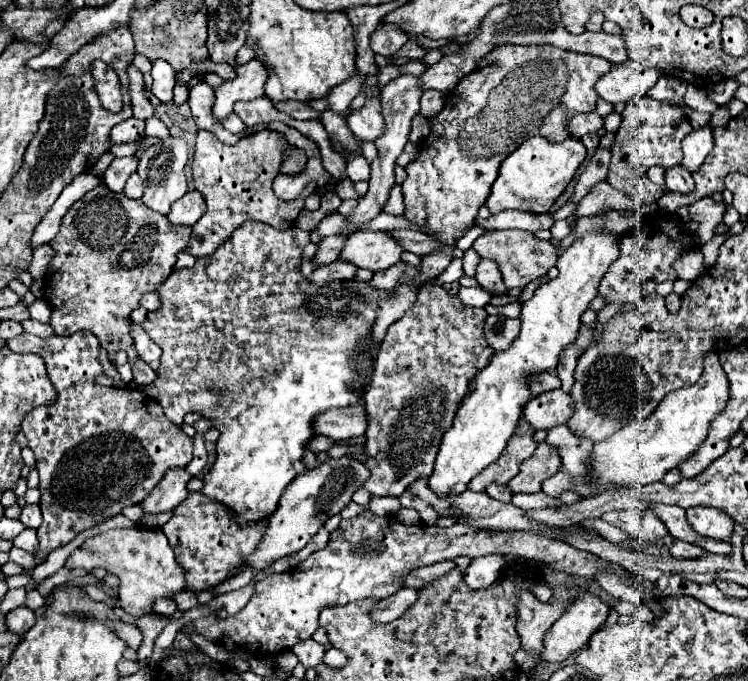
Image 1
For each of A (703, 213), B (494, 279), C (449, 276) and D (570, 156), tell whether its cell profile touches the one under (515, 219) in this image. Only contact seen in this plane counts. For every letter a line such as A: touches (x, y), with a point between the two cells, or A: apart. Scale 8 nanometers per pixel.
A: apart
B: apart
C: apart
D: touches (520, 210)

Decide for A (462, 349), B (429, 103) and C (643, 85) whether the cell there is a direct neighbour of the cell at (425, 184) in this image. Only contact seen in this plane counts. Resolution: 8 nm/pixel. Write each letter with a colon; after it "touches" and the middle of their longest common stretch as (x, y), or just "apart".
A: touches (386, 332)
B: touches (441, 109)
C: touches (599, 79)

